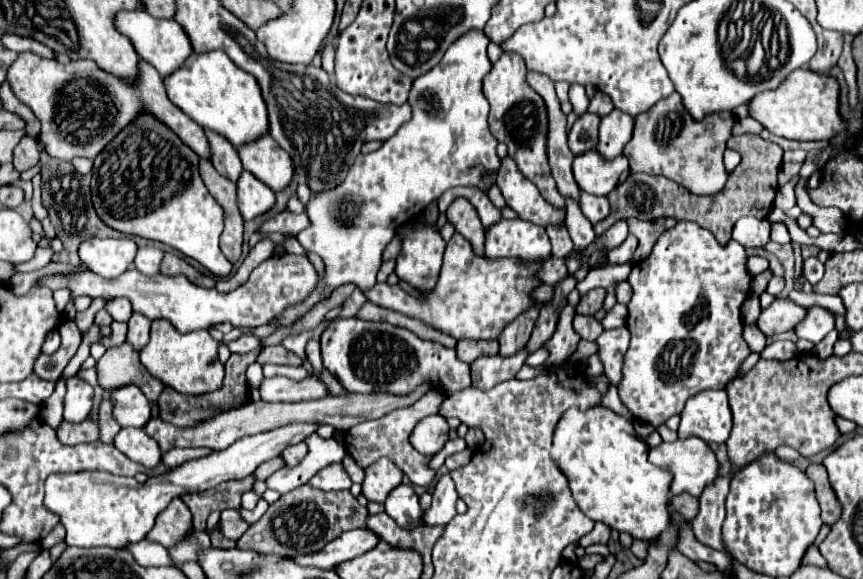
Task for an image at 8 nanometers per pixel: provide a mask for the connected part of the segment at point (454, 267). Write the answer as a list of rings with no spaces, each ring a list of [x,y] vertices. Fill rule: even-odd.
[[[454,233],[448,241],[444,263],[438,273],[438,281],[430,291],[416,291],[418,295],[404,293],[400,285],[376,283],[372,289],[364,291],[364,295],[380,307],[404,313],[408,317],[420,319],[426,325],[454,337],[454,339],[474,339],[474,341],[490,341],[498,339],[504,325],[510,325],[524,309],[530,305],[538,305],[532,297],[534,289],[542,285],[536,277],[540,265],[524,265],[524,261],[516,261],[516,257],[500,257],[488,259],[474,253],[472,245]]]

